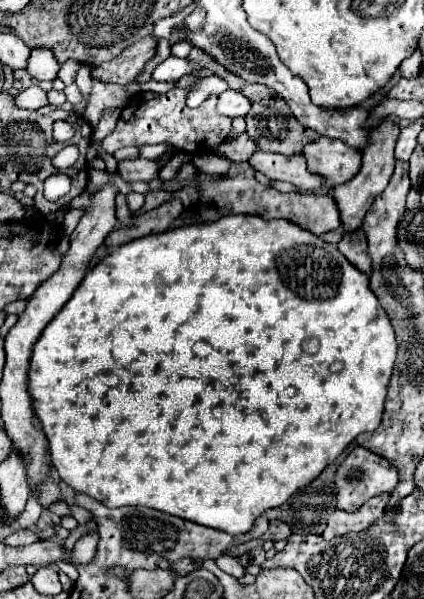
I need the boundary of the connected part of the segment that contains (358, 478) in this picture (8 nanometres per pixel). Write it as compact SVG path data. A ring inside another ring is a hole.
M356 446L348 454L348 458L338 466L336 486L338 486L338 504L336 506L342 510L356 510L368 498L384 494L384 492L392 492L398 486L398 472L392 468L390 462L386 462L386 458L378 458L374 452Z

